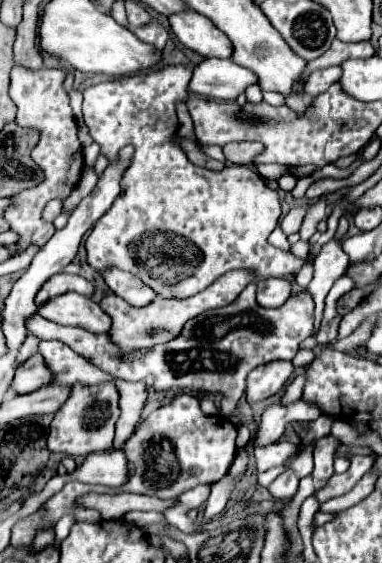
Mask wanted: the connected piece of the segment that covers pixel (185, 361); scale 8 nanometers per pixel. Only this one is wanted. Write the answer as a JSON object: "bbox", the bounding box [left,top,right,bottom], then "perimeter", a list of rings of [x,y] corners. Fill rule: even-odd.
{"bbox":[27,283,315,411],"perimeter":[[[250,283],[230,305],[204,312],[203,315],[189,320],[183,333],[153,349],[143,349],[131,353],[129,357],[119,357],[119,349],[109,341],[107,335],[89,333],[79,327],[65,327],[43,319],[41,315],[31,315],[27,331],[41,341],[57,339],[69,345],[77,355],[89,359],[101,371],[125,379],[125,381],[147,381],[153,379],[153,389],[191,389],[203,393],[221,393],[223,409],[227,411],[237,405],[245,393],[247,375],[269,361],[293,359],[299,345],[315,335],[315,303],[309,291],[299,291],[283,307],[263,308],[256,301],[257,285]],[[219,331],[219,333],[217,333]],[[217,341],[229,347],[227,353],[217,353]]]}

